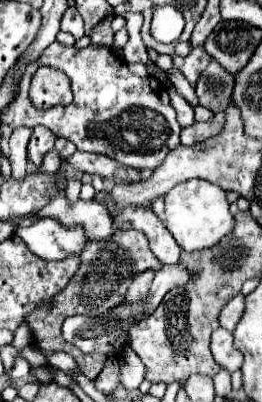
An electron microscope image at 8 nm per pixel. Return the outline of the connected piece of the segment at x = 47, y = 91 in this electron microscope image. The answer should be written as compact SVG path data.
M40 67L30 83L30 99L34 107L48 109L54 105L72 103L70 79L52 67Z

